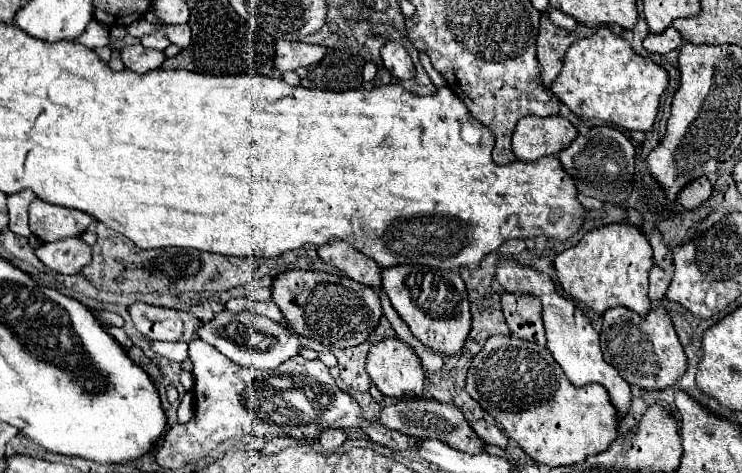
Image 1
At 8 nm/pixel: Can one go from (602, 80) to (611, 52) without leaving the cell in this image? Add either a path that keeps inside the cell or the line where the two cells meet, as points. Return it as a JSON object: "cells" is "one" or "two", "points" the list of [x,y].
{"cells":"one","points":[[599,66]]}

